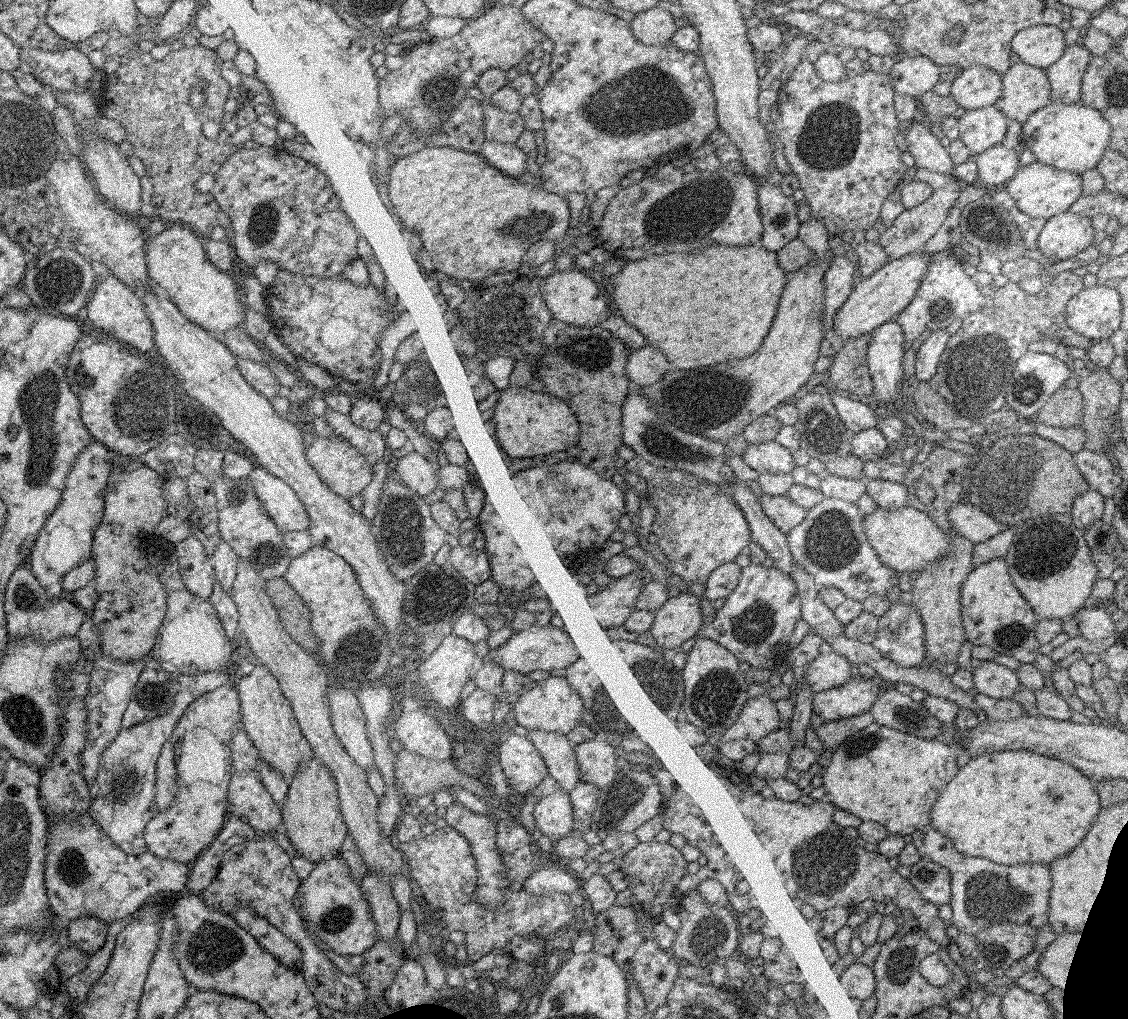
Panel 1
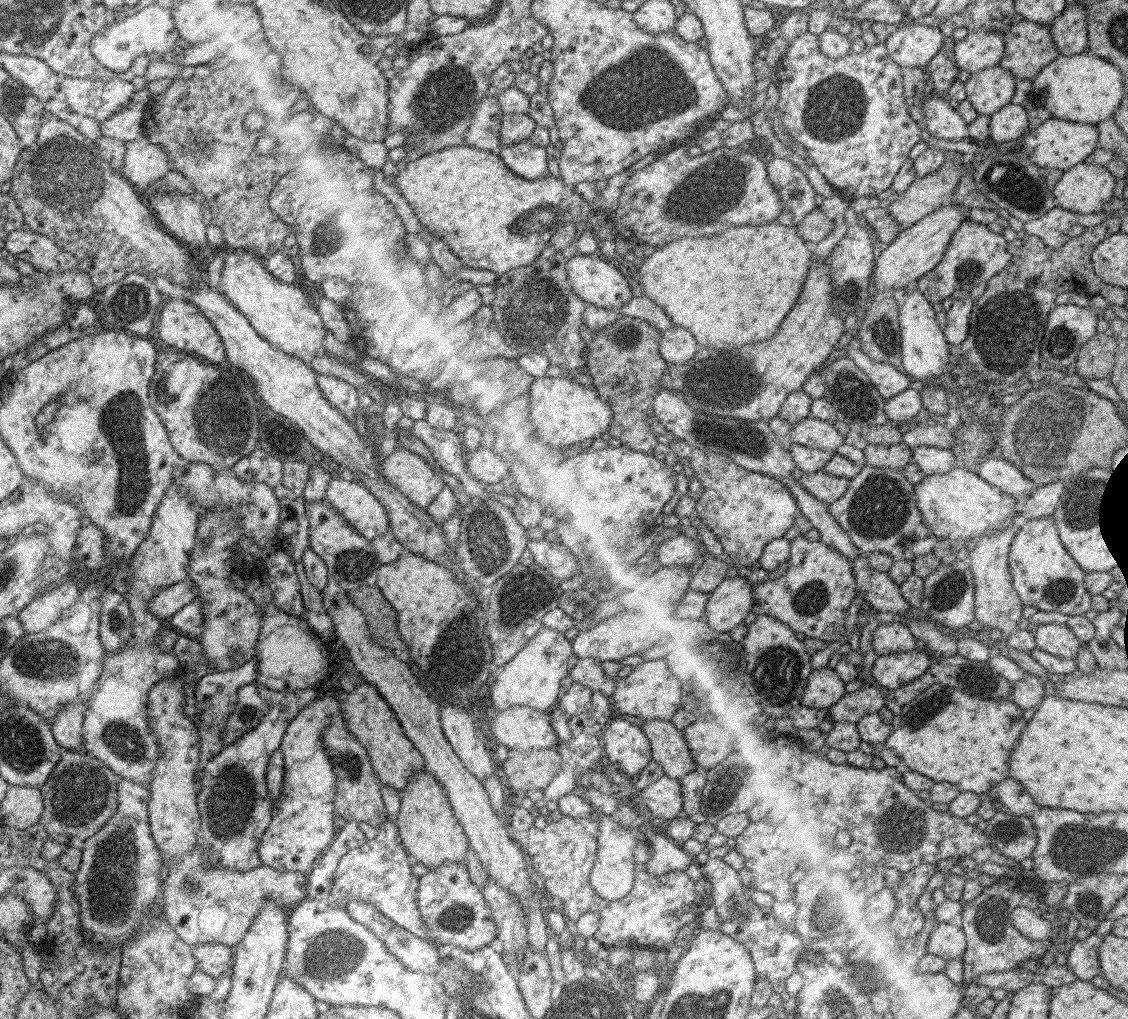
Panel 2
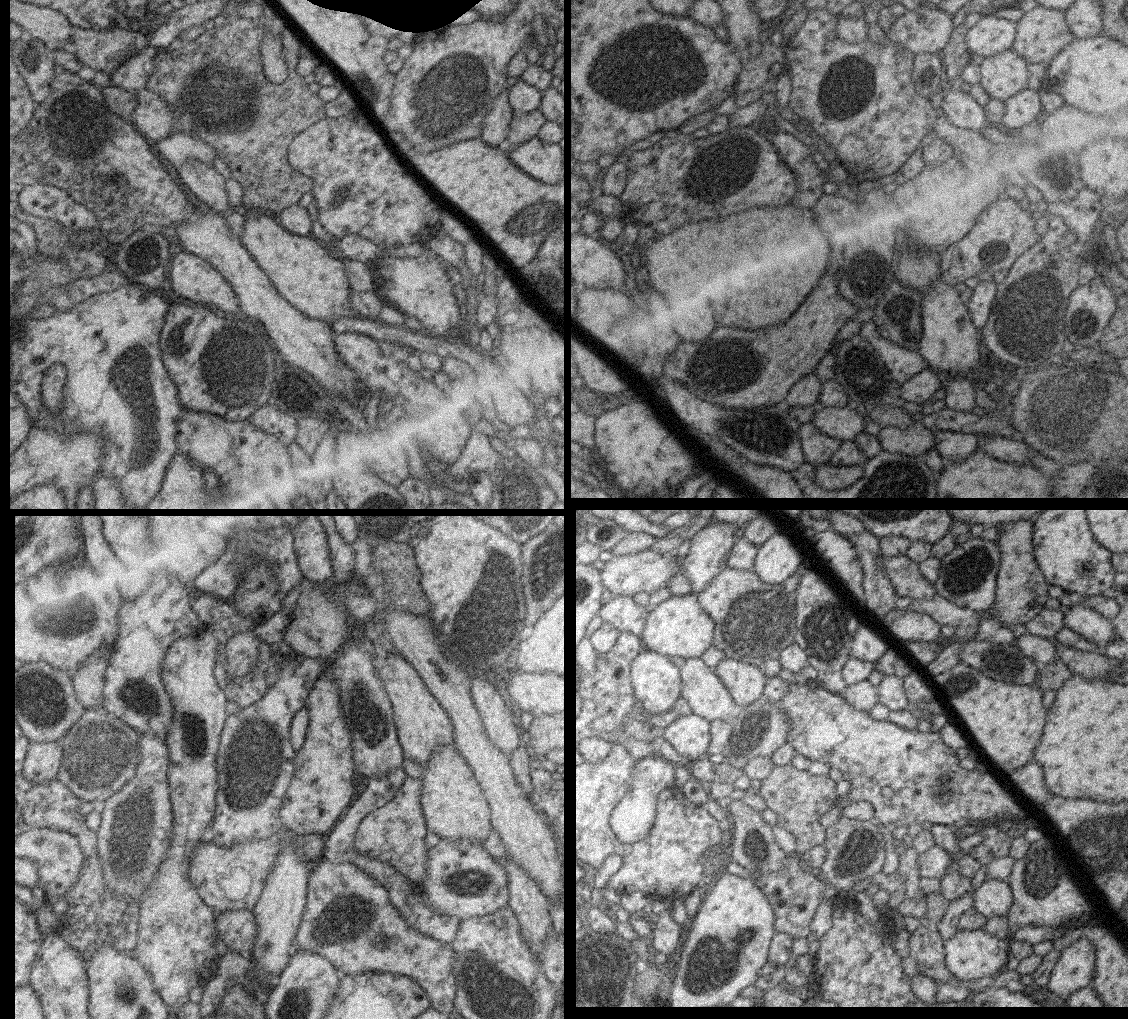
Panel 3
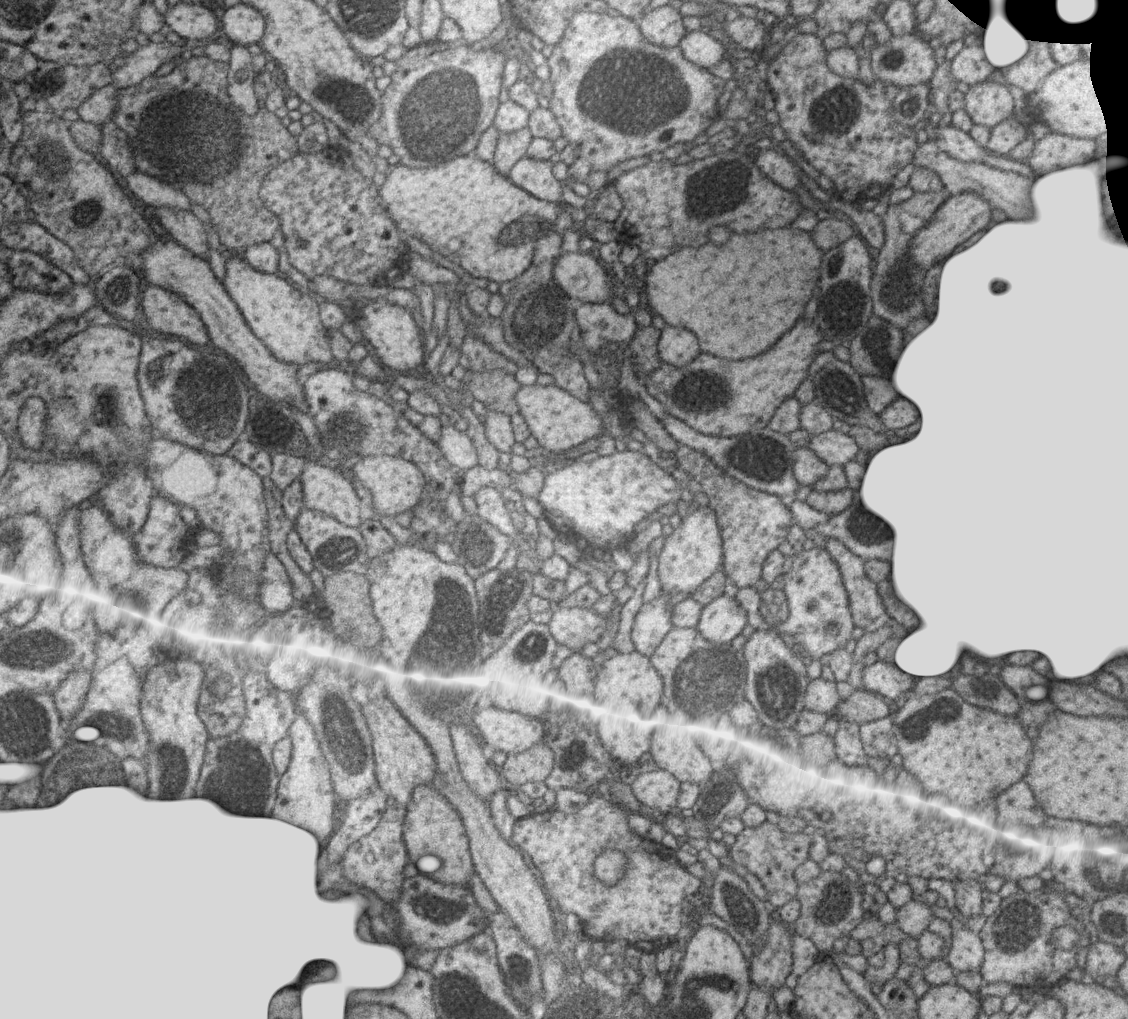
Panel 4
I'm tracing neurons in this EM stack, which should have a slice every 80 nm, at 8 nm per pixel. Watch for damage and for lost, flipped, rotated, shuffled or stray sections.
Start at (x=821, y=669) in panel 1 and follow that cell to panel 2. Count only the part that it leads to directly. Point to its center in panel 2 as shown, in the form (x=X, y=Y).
(x=891, y=637)

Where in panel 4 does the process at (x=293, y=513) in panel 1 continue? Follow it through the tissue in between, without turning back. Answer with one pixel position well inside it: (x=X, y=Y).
(x=326, y=490)

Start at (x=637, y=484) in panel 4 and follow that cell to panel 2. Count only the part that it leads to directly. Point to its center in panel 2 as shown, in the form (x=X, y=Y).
(x=606, y=498)

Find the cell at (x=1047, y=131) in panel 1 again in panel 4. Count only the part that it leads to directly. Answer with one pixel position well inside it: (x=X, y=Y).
(x=1082, y=99)

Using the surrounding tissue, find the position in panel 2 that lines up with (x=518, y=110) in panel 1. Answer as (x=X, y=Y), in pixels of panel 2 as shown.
(x=527, y=105)

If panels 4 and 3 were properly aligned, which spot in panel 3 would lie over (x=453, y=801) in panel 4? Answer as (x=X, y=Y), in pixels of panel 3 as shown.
(x=475, y=770)

